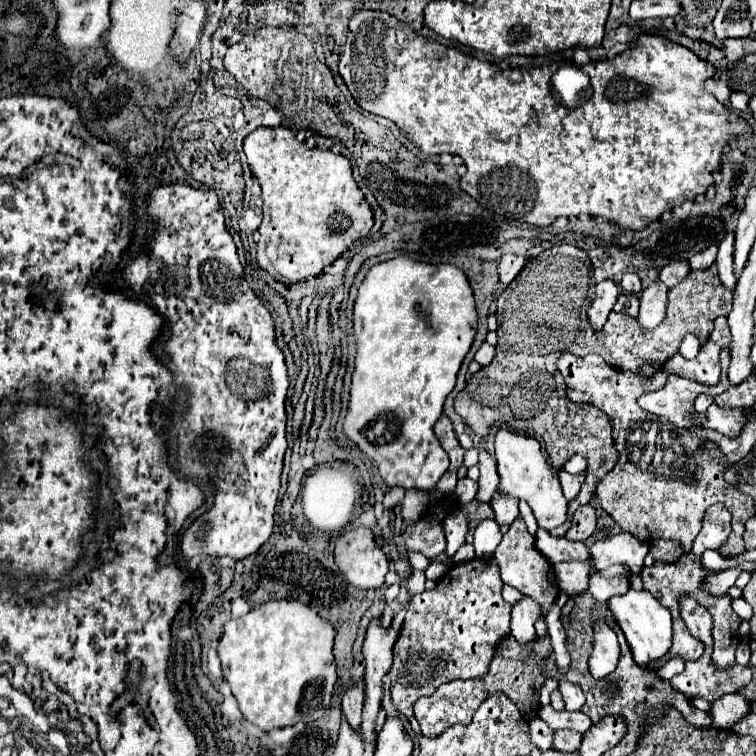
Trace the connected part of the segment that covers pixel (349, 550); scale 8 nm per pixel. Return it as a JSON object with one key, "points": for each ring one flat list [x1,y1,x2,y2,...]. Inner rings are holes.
{"points":[[367,527,349,529,337,539,335,563,361,589,379,589,389,571,389,559]]}

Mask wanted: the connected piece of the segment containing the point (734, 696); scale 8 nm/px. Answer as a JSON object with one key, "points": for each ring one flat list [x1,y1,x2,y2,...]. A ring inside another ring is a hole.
{"points":[[731,693,725,697,719,697,713,703,713,725,719,729,731,729,735,723,739,723,743,717,751,713,747,699,741,693]]}

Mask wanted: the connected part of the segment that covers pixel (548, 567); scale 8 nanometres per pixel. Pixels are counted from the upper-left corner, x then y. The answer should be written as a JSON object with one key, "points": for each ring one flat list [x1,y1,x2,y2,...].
{"points":[[513,521,511,529,507,535,503,535,501,545,495,551,495,561,499,563,501,569,501,579,505,585,511,585,515,589,519,589,523,595,535,599,541,605,541,615,545,617,549,607,553,605,553,601,559,595,559,587,557,587,557,579,555,579,555,571,553,565,537,551,535,547,535,537,527,531,525,521]]}

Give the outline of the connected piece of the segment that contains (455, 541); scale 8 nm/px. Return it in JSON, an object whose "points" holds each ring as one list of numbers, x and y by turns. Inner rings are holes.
{"points":[[458,509,450,513,444,521,444,531,446,537,445,552,449,557,453,557,456,551,465,543,468,531,468,520]]}

